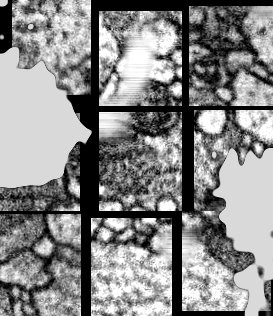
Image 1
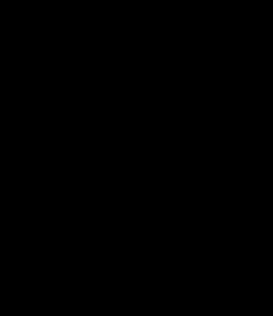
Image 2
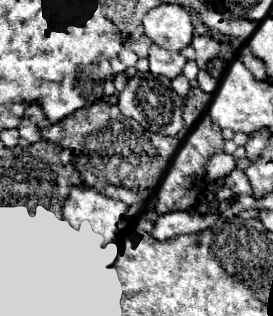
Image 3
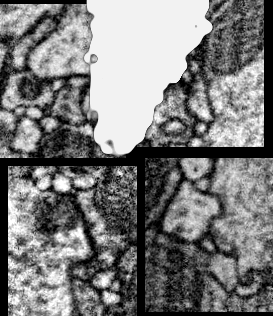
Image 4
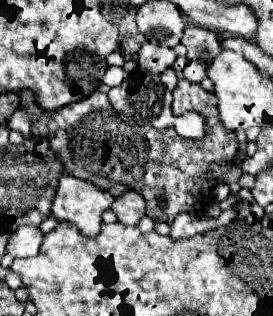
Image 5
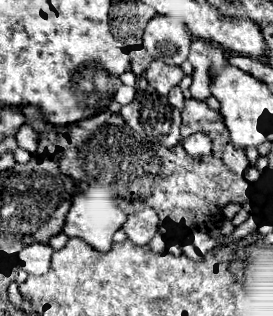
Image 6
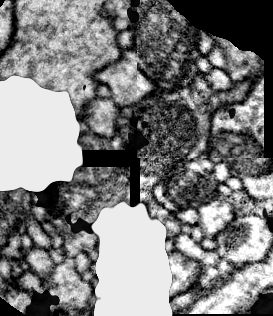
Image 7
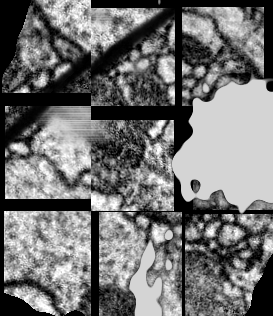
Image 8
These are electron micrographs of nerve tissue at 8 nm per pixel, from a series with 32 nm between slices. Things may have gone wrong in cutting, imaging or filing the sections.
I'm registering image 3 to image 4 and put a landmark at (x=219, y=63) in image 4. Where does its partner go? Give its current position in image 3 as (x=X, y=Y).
(x=220, y=241)

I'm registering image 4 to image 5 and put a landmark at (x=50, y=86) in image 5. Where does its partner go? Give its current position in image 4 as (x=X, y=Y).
(x=66, y=247)

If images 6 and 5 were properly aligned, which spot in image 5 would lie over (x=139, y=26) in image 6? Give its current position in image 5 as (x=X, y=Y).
(x=131, y=8)

